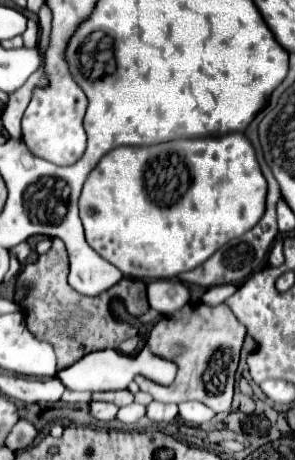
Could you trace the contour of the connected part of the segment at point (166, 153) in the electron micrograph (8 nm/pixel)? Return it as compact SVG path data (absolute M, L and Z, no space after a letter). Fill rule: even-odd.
M229 133L221 137L175 139L149 147L117 147L109 151L83 185L79 217L91 249L121 269L125 277L171 279L199 267L227 241L253 229L265 213L265 197L267 181L251 141L243 133Z

